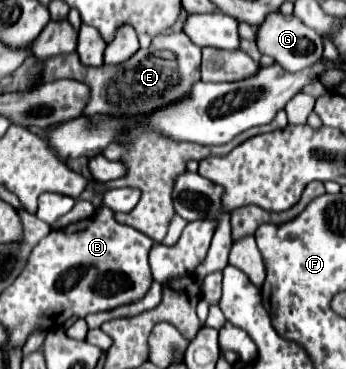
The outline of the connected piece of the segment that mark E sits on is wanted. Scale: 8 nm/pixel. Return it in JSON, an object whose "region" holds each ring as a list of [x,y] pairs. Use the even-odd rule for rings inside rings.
{"region":[[[184,32],[160,34],[152,38],[148,48],[140,48],[132,58],[124,60],[124,64],[102,64],[100,68],[80,64],[76,52],[70,52],[68,56],[48,60],[48,64],[42,66],[42,80],[38,84],[62,78],[78,80],[90,88],[90,100],[82,116],[134,116],[136,112],[152,112],[152,108],[160,108],[160,104],[180,100],[180,96],[200,80],[200,48],[192,44]]]}

